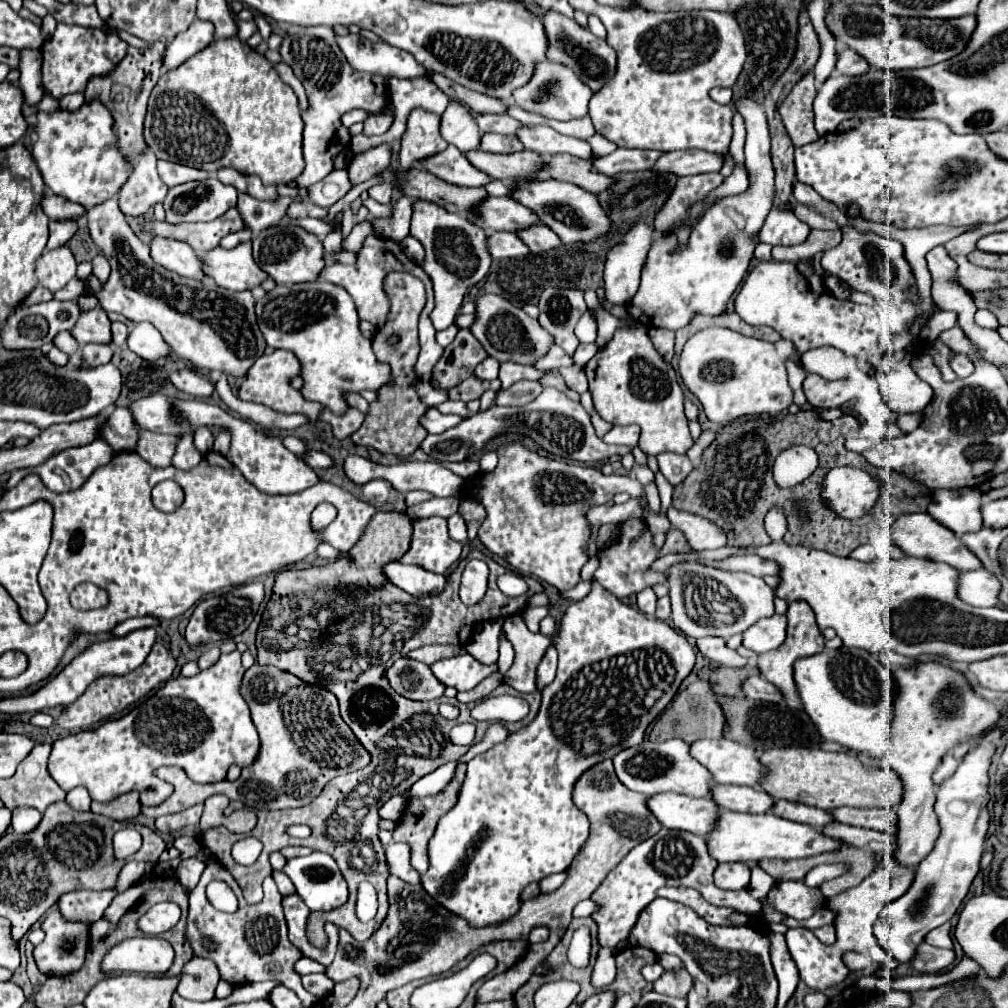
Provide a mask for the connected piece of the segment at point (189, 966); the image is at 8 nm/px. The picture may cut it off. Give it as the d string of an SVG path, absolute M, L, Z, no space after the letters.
M191 958L191 962L187 962L183 968L183 978L177 986L177 992L185 1000L211 1000L217 982L217 966L211 960Z

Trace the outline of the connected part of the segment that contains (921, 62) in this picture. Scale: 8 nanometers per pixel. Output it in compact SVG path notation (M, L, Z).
M835 2L825 22L829 30L851 50L859 52L869 60L871 66L883 70L909 70L909 68L925 68L939 62L945 62L957 54L961 54L971 34L977 26L977 18L973 14L951 18L951 20L931 20L931 18L895 18L885 14L883 8L863 6L863 4L841 4Z

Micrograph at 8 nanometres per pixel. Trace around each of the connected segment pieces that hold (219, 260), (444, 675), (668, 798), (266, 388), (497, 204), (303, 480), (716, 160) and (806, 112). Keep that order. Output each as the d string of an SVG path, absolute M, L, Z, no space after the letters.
M251 242L233 250L217 246L201 254L201 260L205 260L205 274L229 290L253 290L269 278L251 258Z
M463 654L463 656L439 660L431 668L433 668L433 674L445 686L455 686L461 692L461 690L475 688L483 678L487 678L491 672L497 670L497 664L485 666L477 662L471 654Z
M663 792L649 798L649 810L671 830L687 830L697 836L709 836L719 818L719 806L709 798L677 796Z
M275 350L273 354L263 354L253 368L249 370L243 386L239 388L239 398L241 400L249 400L249 402L259 402L265 404L277 412L283 414L305 414L309 418L310 423L316 423L324 406L318 402L309 402L301 396L299 390L295 390L291 386L291 380L301 374L301 362L293 352L287 350Z
M493 196L485 200L485 216L481 216L481 220L477 220L475 216L469 218L481 224L485 230L507 230L507 232L519 232L529 226L541 224L539 216L531 208L519 204L513 198L493 198Z
M175 400L175 408L177 408L177 412L181 412L181 416L185 416L185 420L189 420L193 424L193 428L223 426L225 430L229 430L231 450L225 454L225 458L231 464L235 464L241 470L241 474L257 490L267 492L267 494L293 494L293 492L301 492L319 482L317 474L305 460L301 460L299 456L289 452L279 438L267 436L259 426L245 422L245 420L237 420L235 416L221 410L219 406L207 404L203 400Z
M675 150L661 156L655 168L661 172L677 172L677 176L691 176L703 172L719 172L725 156L705 152L705 150Z
M809 72L793 86L789 96L783 100L779 114L783 124L795 146L805 146L819 138L813 124L813 100L817 96L817 88L813 84L813 74Z

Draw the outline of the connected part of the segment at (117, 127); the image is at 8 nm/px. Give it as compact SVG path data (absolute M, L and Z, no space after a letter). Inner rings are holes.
M159 40L143 50L129 48L125 60L121 60L113 74L103 76L101 80L91 80L89 88L85 90L85 104L99 100L111 112L113 132L117 134L117 148L127 162L137 162L149 152L149 146L143 140L143 120L147 112L147 98L161 76L161 52L165 50L163 44L165 40Z

